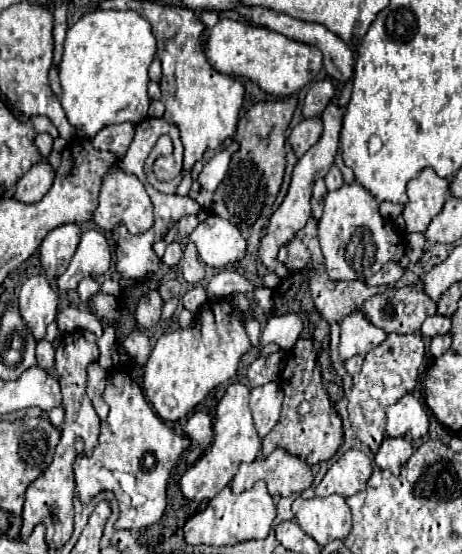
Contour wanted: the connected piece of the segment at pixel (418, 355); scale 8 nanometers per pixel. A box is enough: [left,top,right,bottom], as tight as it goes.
[349,334,425,454]

